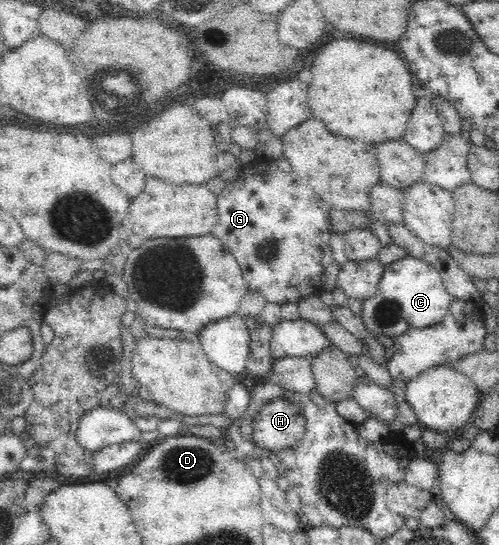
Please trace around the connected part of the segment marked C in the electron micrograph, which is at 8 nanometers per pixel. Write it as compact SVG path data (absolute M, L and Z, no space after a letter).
M407 256L389 264L379 281L375 294L362 301L364 326L373 334L396 337L409 329L420 329L440 323L448 313L454 296L447 292L435 266Z

